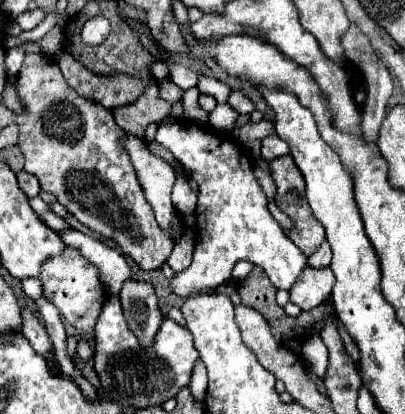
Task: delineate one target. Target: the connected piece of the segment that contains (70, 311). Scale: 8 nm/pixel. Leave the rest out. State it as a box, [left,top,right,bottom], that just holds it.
[39,247,107,333]

